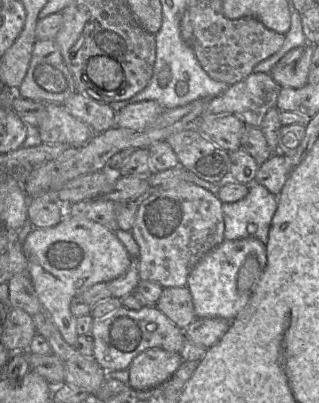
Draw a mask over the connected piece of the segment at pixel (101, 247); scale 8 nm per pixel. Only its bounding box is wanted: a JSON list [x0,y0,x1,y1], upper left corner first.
[23,218,131,346]

